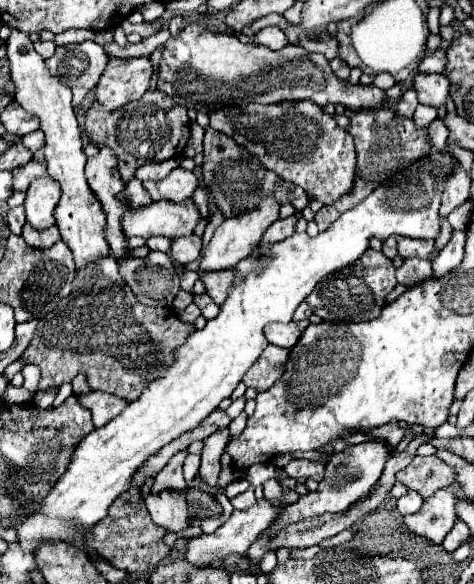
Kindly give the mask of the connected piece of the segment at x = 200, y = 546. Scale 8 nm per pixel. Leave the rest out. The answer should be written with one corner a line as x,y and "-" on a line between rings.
267,498
255,502
251,508
247,510
235,510
231,514
231,518
219,526
213,534
203,534
203,536
197,536
193,540
189,540
187,544
187,552
185,552
185,560
197,568
213,562
213,560
219,560
219,558
225,558
227,554
231,552
239,552
239,554
245,554
249,550
249,544
253,540
257,540
257,536
261,536
261,532
265,532
265,528
269,524
273,524
273,520
277,520
277,516
281,516
281,512
285,512
285,506
281,502
271,502

